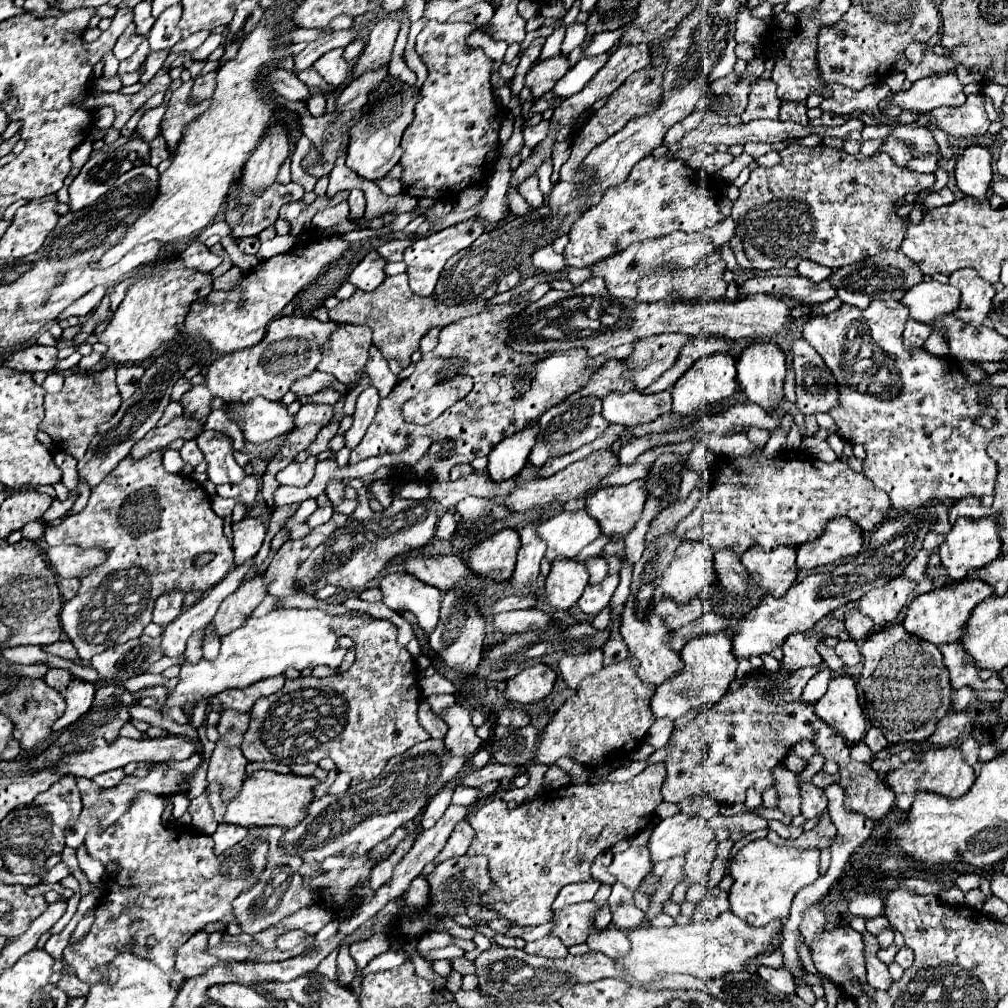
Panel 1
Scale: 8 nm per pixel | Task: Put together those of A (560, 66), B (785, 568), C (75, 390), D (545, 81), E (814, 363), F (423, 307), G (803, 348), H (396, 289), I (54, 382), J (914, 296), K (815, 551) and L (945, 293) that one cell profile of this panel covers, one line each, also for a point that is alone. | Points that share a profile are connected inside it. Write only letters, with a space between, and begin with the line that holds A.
A D
B
C
E G
F H
I
J L
K

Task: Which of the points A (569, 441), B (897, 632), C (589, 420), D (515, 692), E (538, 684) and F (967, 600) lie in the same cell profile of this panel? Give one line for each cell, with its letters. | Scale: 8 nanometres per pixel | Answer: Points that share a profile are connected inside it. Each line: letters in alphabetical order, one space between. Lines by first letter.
A C
B
D E
F

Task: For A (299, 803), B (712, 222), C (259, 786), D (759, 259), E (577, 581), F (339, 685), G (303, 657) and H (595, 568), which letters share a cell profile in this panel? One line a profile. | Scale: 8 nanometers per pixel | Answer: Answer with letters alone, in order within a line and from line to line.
A C
B
D
E
F
G
H

